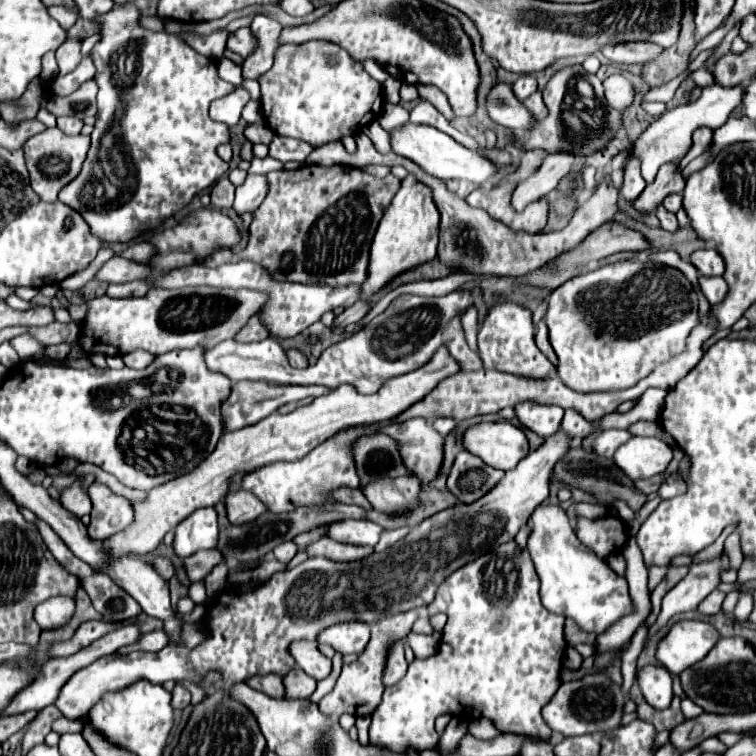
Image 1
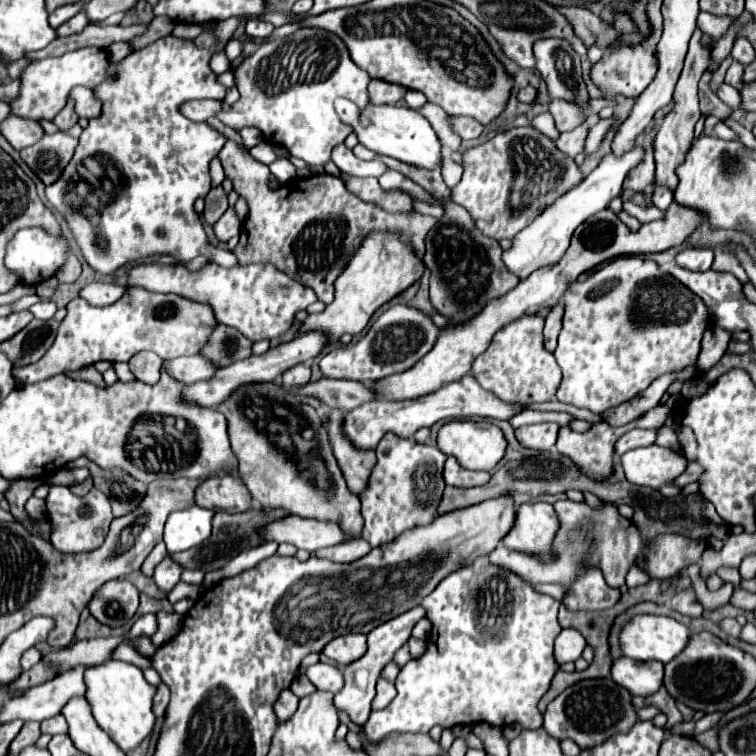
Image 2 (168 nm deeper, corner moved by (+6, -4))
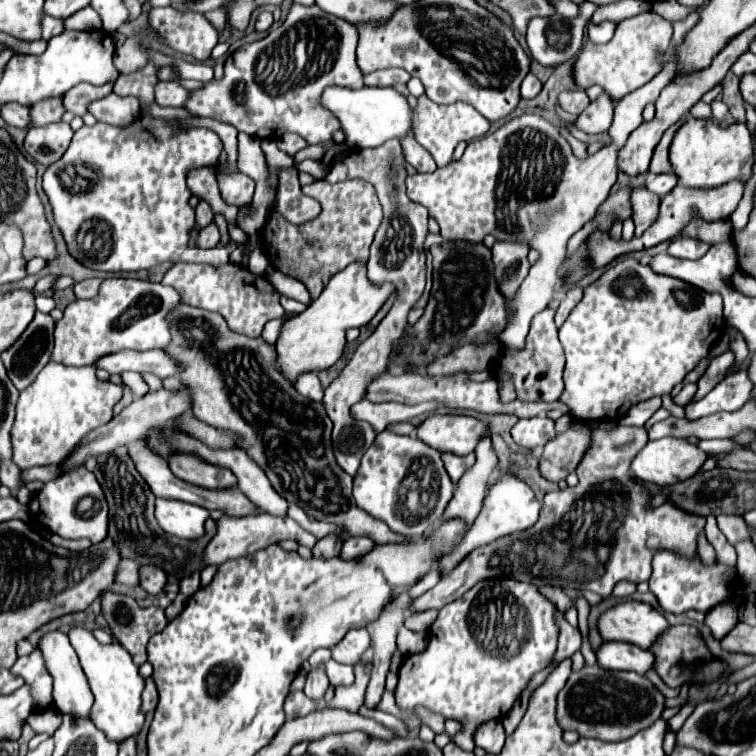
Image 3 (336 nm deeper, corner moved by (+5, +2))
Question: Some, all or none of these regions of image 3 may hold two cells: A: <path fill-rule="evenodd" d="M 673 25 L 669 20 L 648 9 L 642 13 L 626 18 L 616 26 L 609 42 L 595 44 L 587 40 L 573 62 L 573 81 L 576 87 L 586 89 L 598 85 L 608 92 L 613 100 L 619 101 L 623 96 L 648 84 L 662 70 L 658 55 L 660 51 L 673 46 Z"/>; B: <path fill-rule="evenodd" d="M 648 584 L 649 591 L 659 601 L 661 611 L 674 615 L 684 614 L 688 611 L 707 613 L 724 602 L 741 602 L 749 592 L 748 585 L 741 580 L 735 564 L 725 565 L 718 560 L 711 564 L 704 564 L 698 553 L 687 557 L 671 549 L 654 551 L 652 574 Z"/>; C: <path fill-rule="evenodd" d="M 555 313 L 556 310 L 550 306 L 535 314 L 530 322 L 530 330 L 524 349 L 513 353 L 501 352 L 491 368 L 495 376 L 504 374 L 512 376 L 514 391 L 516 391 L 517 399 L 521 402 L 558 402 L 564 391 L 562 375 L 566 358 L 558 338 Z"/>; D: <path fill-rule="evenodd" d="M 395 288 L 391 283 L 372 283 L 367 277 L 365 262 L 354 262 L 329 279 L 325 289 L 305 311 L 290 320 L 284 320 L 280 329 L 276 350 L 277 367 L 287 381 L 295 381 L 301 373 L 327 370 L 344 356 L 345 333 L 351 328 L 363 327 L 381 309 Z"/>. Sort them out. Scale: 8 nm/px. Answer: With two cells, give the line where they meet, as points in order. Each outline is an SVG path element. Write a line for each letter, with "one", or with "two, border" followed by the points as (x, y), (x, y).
A: one
B: one
C: one
D: one

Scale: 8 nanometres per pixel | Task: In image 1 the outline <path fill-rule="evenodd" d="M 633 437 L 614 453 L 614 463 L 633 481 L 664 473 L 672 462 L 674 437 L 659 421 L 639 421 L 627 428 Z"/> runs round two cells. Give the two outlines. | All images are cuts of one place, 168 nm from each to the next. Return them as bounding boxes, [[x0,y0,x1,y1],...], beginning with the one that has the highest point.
[[627,421,676,447],[614,437,673,481]]

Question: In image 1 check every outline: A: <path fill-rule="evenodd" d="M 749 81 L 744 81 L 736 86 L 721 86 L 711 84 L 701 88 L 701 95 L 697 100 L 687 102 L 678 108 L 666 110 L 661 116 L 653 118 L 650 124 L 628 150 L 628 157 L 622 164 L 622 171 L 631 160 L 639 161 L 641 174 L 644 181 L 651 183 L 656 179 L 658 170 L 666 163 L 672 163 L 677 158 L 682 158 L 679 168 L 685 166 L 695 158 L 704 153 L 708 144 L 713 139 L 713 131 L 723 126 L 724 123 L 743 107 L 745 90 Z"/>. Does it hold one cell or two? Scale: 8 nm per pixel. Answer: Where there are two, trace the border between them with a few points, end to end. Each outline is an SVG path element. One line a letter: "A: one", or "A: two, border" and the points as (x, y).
A: two, border (712, 131), (706, 125), (698, 127), (691, 134), (689, 149), (681, 157)

